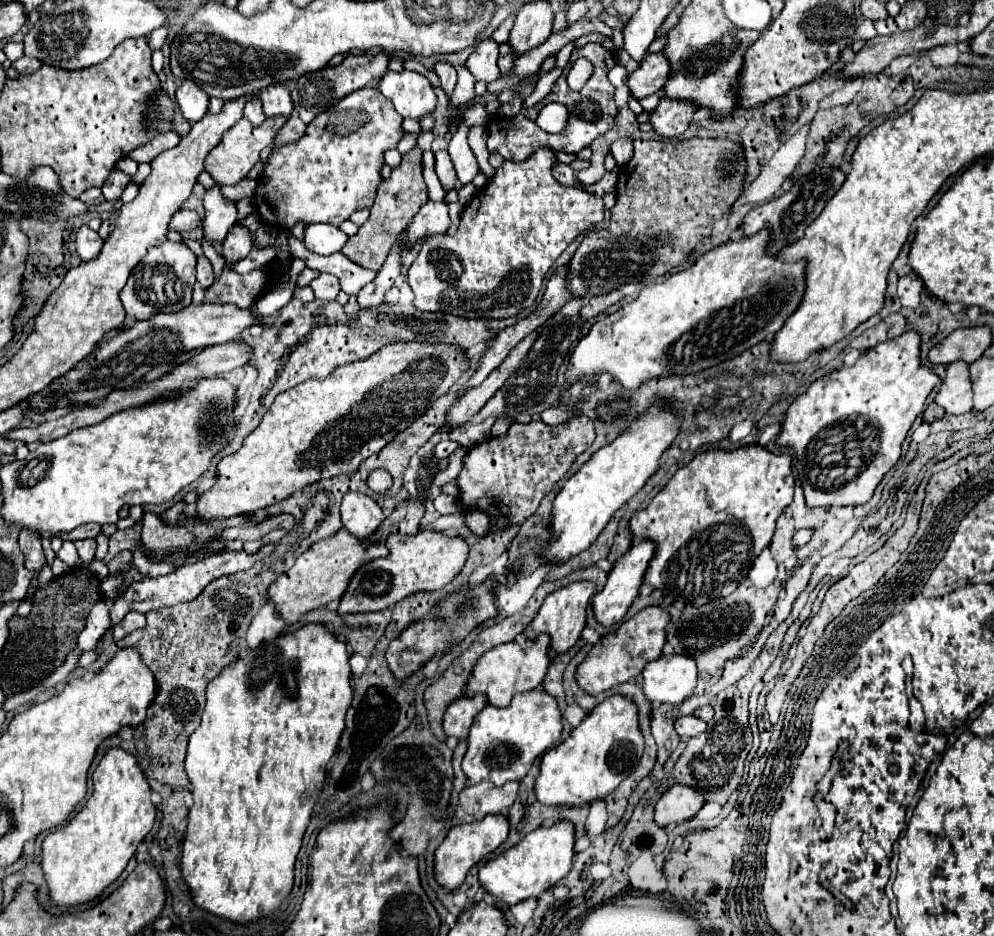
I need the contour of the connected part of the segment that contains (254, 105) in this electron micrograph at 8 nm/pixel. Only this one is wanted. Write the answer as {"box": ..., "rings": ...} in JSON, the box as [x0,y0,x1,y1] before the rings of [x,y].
{"box":[243,97,265,125],"rings":[[[255,97],[253,101],[249,101],[249,103],[245,105],[243,117],[245,117],[247,121],[251,121],[253,125],[261,125],[261,123],[265,121],[265,115],[263,115],[263,111],[261,111],[261,101],[259,101],[259,97]]]}

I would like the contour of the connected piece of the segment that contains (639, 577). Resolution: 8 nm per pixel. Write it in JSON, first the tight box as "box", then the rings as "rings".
{"box":[593,539,655,625],"rings":[[[643,539],[639,543],[635,543],[621,559],[615,561],[613,569],[609,571],[609,577],[607,577],[607,583],[603,587],[601,593],[597,593],[593,597],[593,613],[595,613],[595,619],[601,623],[601,625],[615,625],[619,623],[625,613],[629,611],[633,599],[639,595],[639,589],[643,585],[643,577],[645,577],[645,571],[649,567],[649,561],[653,559],[655,555],[655,543],[649,541],[649,539]]]}

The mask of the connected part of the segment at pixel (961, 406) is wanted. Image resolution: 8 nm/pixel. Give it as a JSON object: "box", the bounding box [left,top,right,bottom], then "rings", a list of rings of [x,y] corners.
{"box":[935,361,973,415],"rings":[[[953,361],[947,365],[947,377],[935,397],[935,403],[941,405],[951,415],[973,411],[973,387],[969,383],[969,363]]]}

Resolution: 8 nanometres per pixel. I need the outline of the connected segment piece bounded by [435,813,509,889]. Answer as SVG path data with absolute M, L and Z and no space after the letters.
M497 813L497 817L483 817L481 821L475 821L473 825L451 827L447 839L435 851L435 877L439 885L447 889L457 889L465 881L467 871L485 855L495 851L505 841L507 835L509 835L509 817L501 813Z

